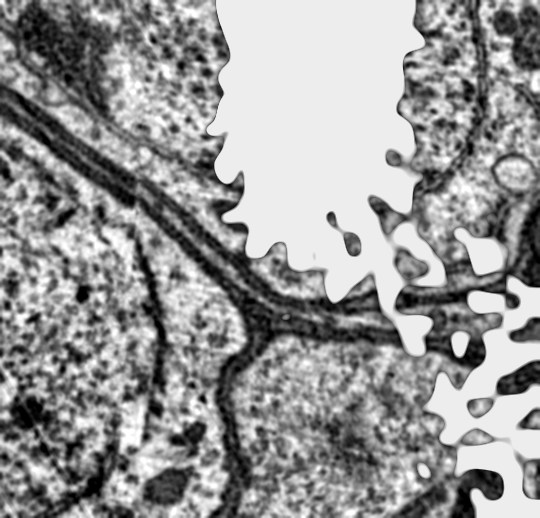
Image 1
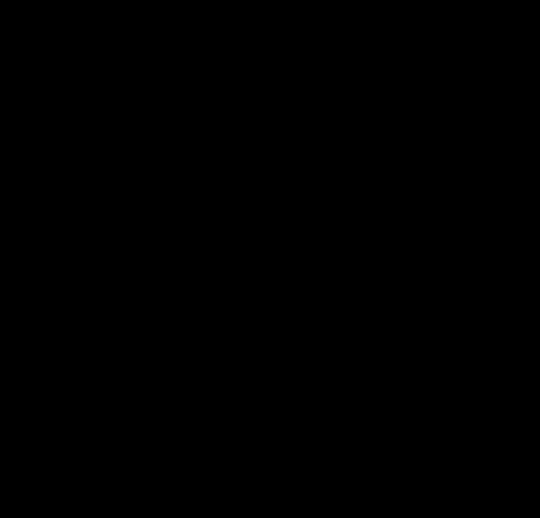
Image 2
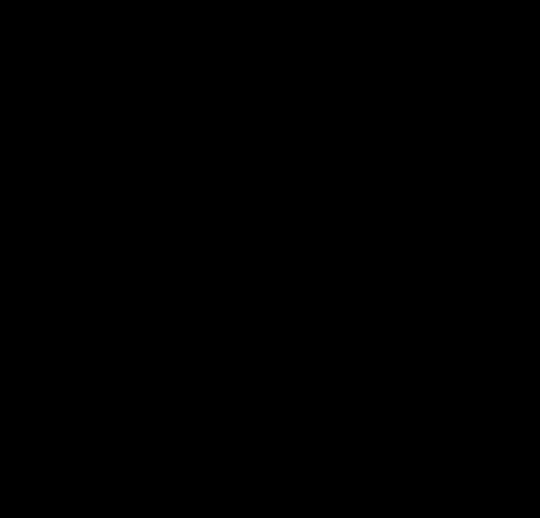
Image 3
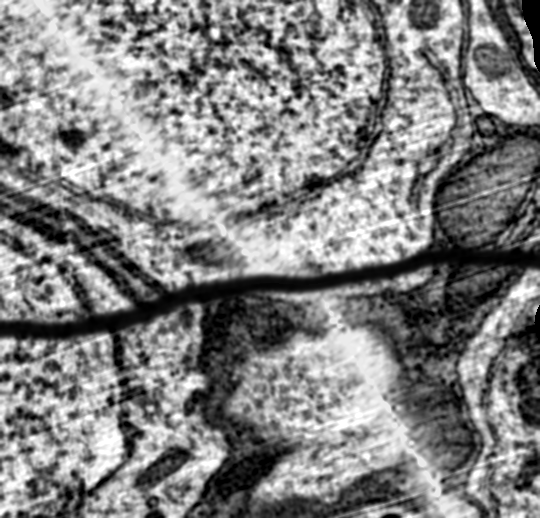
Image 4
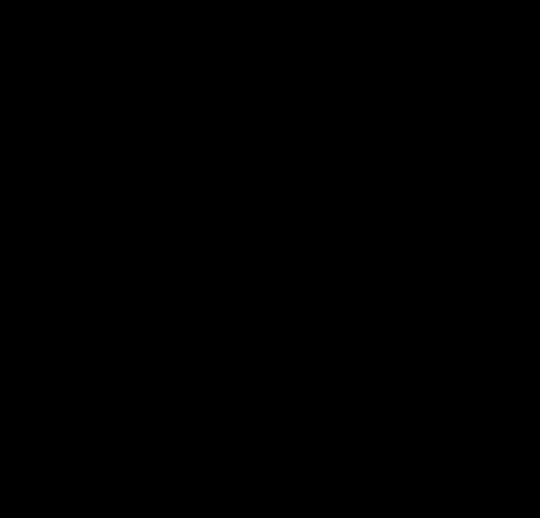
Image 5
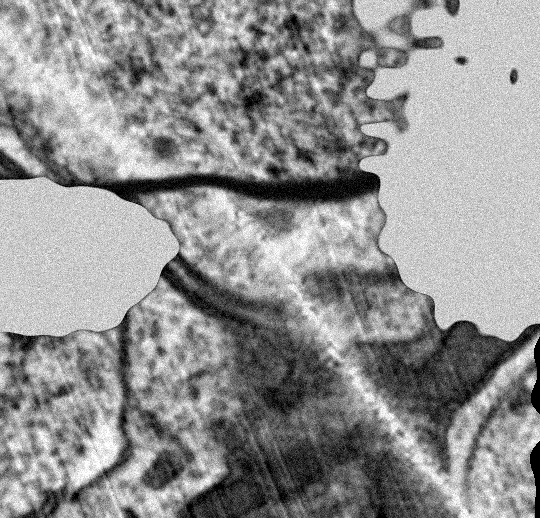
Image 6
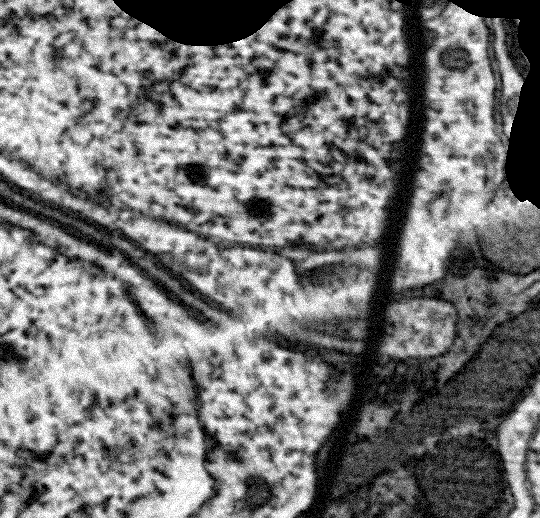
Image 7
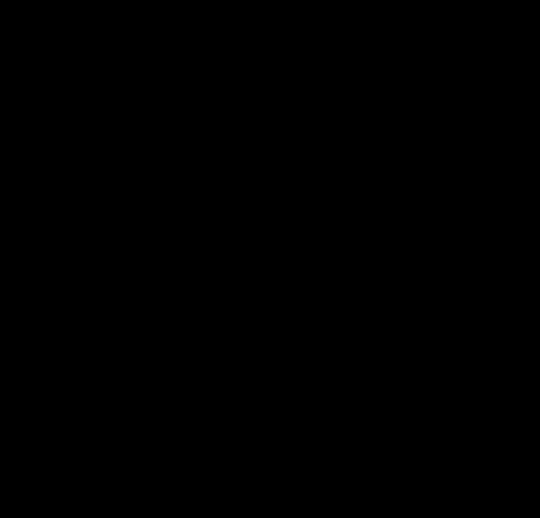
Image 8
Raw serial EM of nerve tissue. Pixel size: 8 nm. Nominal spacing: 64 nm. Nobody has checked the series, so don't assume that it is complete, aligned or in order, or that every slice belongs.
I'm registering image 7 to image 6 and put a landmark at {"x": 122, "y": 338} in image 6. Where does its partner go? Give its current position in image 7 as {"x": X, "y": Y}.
{"x": 189, "y": 385}

